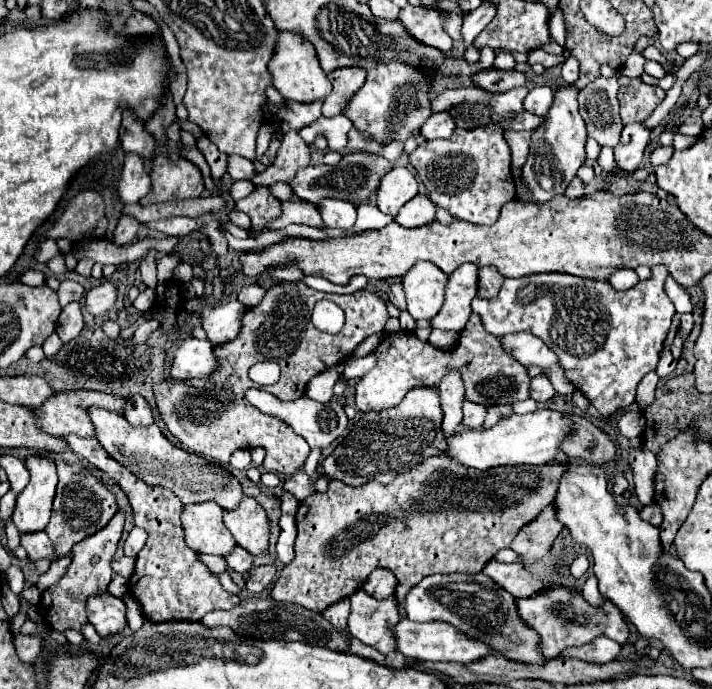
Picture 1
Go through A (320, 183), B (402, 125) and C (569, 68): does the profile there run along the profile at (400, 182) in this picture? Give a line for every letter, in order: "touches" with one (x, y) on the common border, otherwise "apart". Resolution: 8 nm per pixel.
A: touches (380, 180)
B: apart
C: apart

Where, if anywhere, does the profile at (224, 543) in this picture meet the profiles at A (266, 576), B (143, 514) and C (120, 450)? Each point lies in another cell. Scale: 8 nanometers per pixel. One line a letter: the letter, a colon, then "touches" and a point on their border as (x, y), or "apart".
A: apart
B: touches (183, 532)
C: touches (206, 501)

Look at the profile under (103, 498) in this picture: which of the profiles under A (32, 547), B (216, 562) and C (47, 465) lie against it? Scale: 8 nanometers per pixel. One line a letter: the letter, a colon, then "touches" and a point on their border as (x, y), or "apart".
A: touches (51, 543)
B: apart
C: touches (54, 494)

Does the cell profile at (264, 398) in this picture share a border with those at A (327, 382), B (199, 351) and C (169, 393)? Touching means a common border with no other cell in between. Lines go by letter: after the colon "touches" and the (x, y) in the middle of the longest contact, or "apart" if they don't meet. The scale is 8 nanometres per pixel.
A: touches (317, 400)
B: apart
C: touches (273, 415)

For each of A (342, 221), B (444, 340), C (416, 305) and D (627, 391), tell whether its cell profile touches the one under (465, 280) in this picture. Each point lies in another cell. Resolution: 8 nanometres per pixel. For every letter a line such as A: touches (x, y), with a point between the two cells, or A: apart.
A: apart
B: touches (445, 329)
C: touches (443, 298)
D: touches (470, 304)

